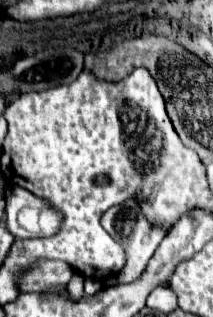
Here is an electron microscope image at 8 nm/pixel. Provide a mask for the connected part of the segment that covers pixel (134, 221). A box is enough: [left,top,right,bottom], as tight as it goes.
[102,196,166,282]

